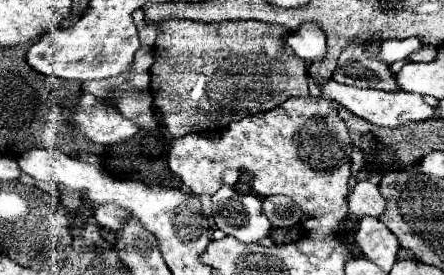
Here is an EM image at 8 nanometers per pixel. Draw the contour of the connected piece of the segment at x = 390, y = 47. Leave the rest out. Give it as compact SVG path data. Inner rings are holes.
M417 37L403 39L403 41L381 41L381 59L385 63L395 63L399 59L409 57L413 51L421 47L425 47L425 43L419 41Z

